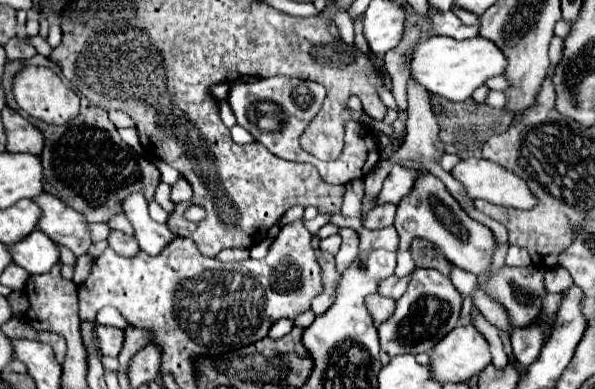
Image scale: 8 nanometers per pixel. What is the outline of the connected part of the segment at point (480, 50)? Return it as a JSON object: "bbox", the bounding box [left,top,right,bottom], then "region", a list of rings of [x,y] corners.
{"bbox":[409,36,505,102],"region":[[[429,36],[421,40],[411,52],[409,76],[427,88],[429,94],[441,96],[451,102],[463,102],[471,98],[471,92],[485,80],[503,74],[505,56],[497,46],[481,36],[467,40],[453,40],[447,36]]]}

